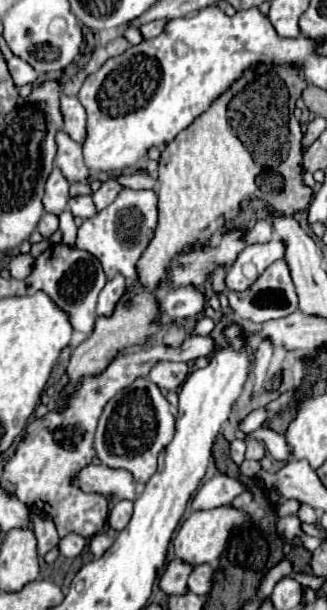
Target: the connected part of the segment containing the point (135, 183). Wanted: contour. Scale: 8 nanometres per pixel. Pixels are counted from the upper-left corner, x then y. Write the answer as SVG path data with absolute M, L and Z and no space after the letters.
M122 175L118 177L118 181L130 189L154 189L156 185L156 181L150 175Z

